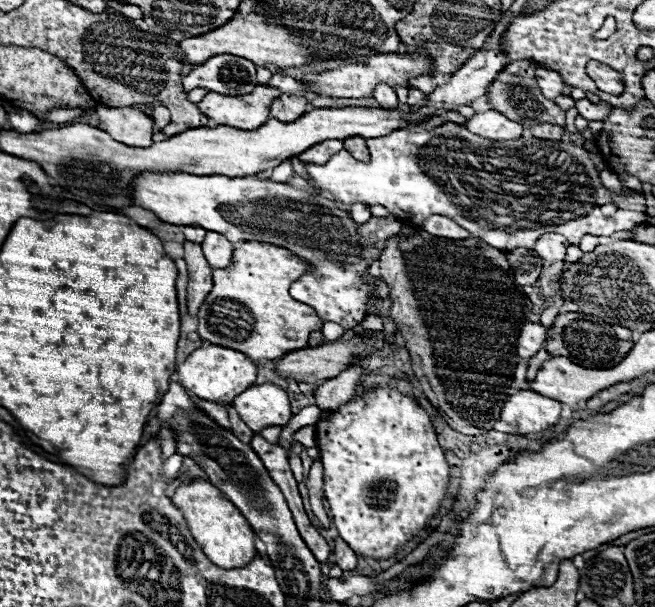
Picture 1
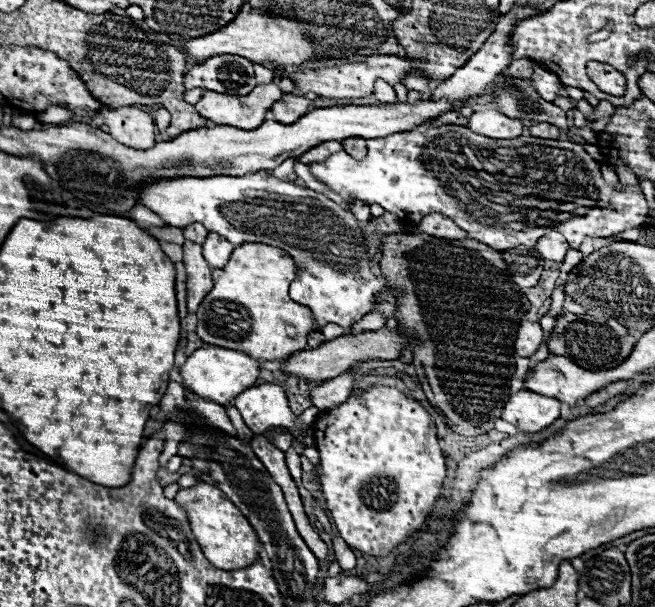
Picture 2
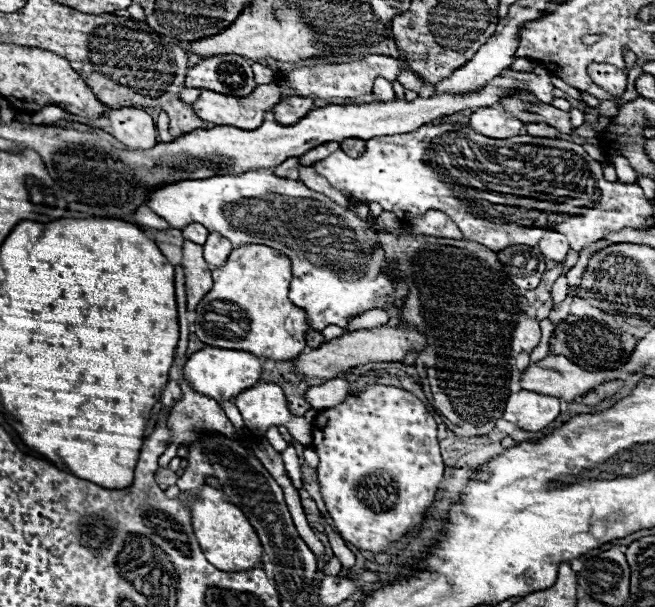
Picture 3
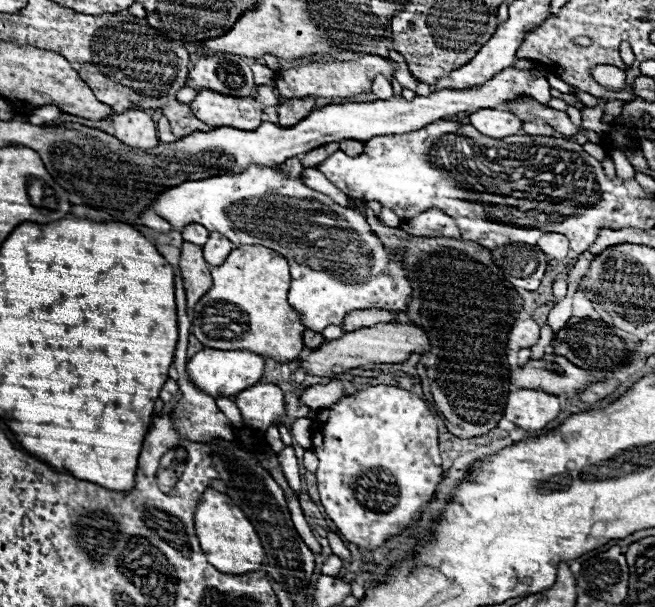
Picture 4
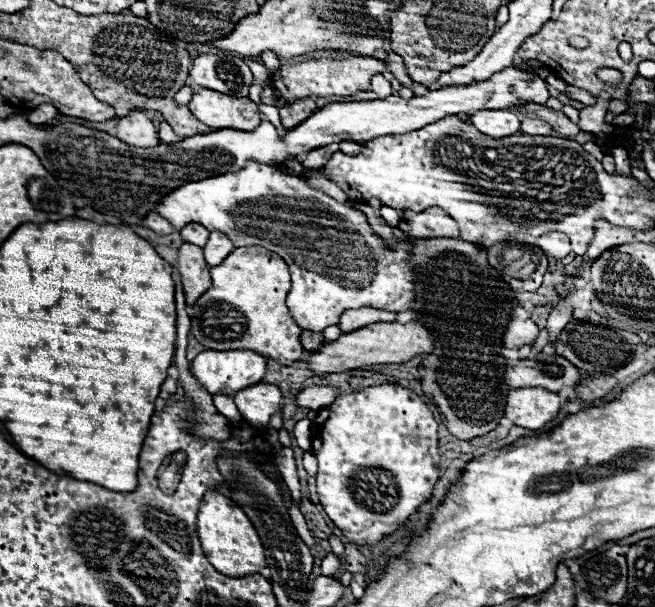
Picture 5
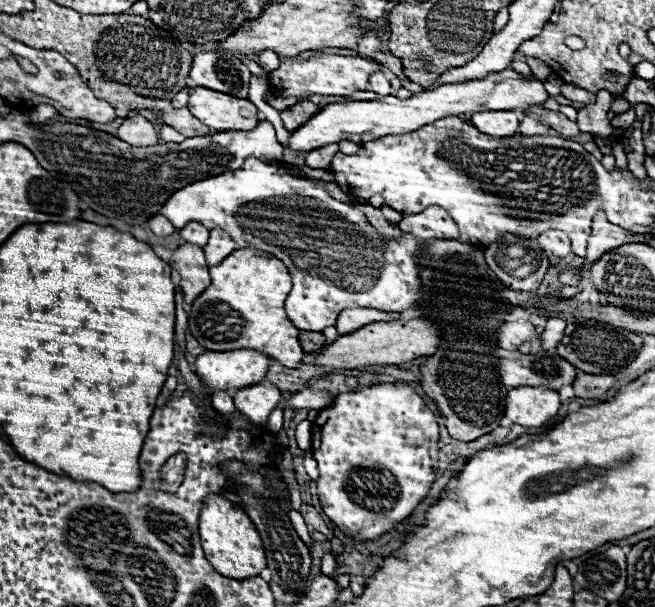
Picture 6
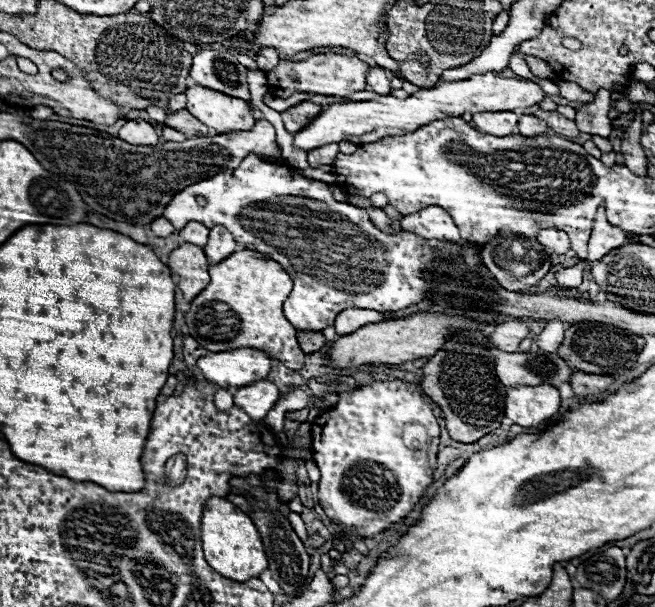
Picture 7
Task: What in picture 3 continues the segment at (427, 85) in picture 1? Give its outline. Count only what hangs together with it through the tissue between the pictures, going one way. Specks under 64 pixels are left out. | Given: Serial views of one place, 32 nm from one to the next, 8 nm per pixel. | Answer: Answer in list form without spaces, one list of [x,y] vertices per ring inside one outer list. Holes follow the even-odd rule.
[[[404,70],[402,74],[400,74],[400,78],[398,78],[398,82],[404,86],[404,88],[408,88],[408,90],[414,90],[414,92],[418,92],[420,90],[420,86],[424,84],[420,78],[416,78],[412,72],[408,72],[408,70]]]

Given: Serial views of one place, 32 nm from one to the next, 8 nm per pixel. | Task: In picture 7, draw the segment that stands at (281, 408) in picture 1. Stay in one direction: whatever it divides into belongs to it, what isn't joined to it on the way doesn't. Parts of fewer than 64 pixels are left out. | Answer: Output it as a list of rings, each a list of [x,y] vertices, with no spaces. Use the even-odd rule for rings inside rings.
[[[262,380],[260,384],[250,384],[248,388],[234,390],[234,404],[240,406],[254,420],[264,420],[268,410],[280,398],[280,390],[276,384]]]

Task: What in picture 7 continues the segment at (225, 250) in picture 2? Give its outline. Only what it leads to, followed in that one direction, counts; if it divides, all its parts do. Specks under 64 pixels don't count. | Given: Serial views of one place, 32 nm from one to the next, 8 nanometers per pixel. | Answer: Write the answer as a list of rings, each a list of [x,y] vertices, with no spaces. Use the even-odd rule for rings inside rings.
[[[224,226],[210,228],[210,240],[204,246],[204,252],[210,264],[218,264],[236,252],[236,240]]]

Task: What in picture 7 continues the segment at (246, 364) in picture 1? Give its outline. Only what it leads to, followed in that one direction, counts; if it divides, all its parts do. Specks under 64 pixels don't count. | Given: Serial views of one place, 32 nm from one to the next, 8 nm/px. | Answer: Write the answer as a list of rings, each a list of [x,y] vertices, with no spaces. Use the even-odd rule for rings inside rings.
[[[236,348],[226,352],[210,352],[196,364],[218,388],[240,388],[250,382],[264,380],[272,368],[272,358],[256,348]]]

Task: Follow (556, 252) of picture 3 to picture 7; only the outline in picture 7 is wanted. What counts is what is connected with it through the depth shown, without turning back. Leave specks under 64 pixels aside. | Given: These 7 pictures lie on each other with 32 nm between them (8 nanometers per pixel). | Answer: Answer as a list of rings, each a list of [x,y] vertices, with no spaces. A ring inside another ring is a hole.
[[[546,228],[546,230],[540,230],[536,240],[552,254],[564,254],[568,248],[570,248],[570,240],[566,236],[566,232],[558,230],[558,228]]]

